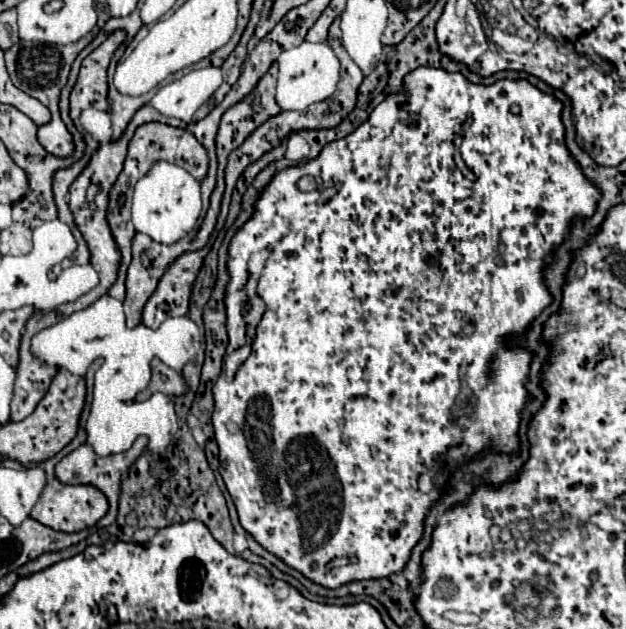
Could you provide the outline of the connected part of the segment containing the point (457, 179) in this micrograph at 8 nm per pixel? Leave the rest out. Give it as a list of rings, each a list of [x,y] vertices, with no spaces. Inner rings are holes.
[[[418,66],[416,70],[408,72],[404,76],[404,82],[402,82],[402,88],[394,94],[388,94],[384,98],[384,102],[380,102],[372,114],[368,116],[366,122],[362,122],[352,134],[344,136],[342,140],[334,140],[334,142],[328,142],[320,154],[314,158],[314,160],[308,160],[306,164],[300,164],[300,166],[290,166],[290,168],[284,168],[280,172],[274,174],[274,178],[268,182],[268,186],[260,192],[260,196],[256,198],[256,204],[254,204],[254,214],[252,218],[232,236],[230,240],[230,246],[228,246],[228,272],[230,272],[230,282],[226,284],[226,294],[224,294],[224,302],[228,304],[226,308],[226,324],[228,324],[228,334],[230,334],[230,344],[228,344],[228,352],[236,350],[238,346],[242,346],[244,342],[244,334],[246,334],[246,324],[242,320],[242,312],[244,312],[244,290],[242,286],[246,284],[248,280],[248,260],[254,252],[260,252],[260,250],[268,250],[268,258],[266,258],[266,264],[262,268],[262,274],[260,274],[260,280],[258,280],[258,286],[256,286],[256,294],[264,300],[266,304],[266,312],[262,314],[262,320],[258,322],[256,326],[256,336],[252,340],[252,354],[240,364],[240,368],[236,370],[232,382],[226,380],[224,374],[220,374],[218,382],[214,384],[212,388],[212,394],[214,394],[214,412],[212,412],[212,424],[214,424],[214,438],[216,438],[216,444],[220,448],[220,474],[224,478],[224,484],[236,504],[236,510],[238,510],[238,518],[240,518],[240,524],[242,528],[262,546],[266,548],[268,552],[276,554],[278,558],[282,558],[288,566],[296,568],[298,572],[302,572],[306,578],[314,580],[316,584],[322,584],[326,588],[338,588],[346,582],[352,582],[352,580],[376,580],[376,578],[384,578],[384,576],[390,576],[390,574],[396,574],[396,572],[402,572],[406,562],[410,560],[410,554],[412,554],[412,548],[420,542],[422,534],[424,534],[424,518],[426,514],[440,502],[442,498],[442,492],[440,490],[434,490],[434,492],[422,492],[418,488],[418,480],[422,474],[426,474],[428,470],[450,470],[452,464],[456,462],[462,462],[472,456],[482,456],[482,452],[490,450],[490,452],[496,452],[496,454],[518,454],[520,452],[520,438],[518,438],[518,426],[520,426],[520,414],[524,410],[524,404],[528,402],[528,390],[526,390],[526,382],[528,382],[528,372],[530,372],[530,362],[532,362],[532,352],[526,350],[526,348],[512,348],[506,340],[508,338],[522,338],[526,334],[526,330],[530,328],[532,320],[536,320],[540,316],[540,312],[554,300],[552,294],[548,292],[546,284],[544,284],[544,266],[552,260],[552,254],[556,252],[556,248],[570,236],[570,228],[578,222],[582,222],[584,218],[590,218],[594,212],[596,212],[596,206],[598,206],[598,200],[602,198],[602,192],[600,188],[588,180],[580,168],[580,164],[574,160],[574,156],[568,152],[566,148],[566,142],[564,142],[564,134],[566,134],[566,128],[562,124],[562,102],[552,96],[552,94],[544,94],[540,92],[536,86],[532,86],[528,80],[498,80],[494,84],[472,84],[464,74],[460,72],[446,72],[444,68],[428,68],[428,66]],[[304,176],[312,176],[314,180],[318,180],[318,186],[314,190],[300,190],[298,188],[298,182],[304,178]],[[430,256],[440,256],[438,264],[435,258],[431,258],[426,264],[426,260]],[[466,322],[472,322],[464,327],[464,336],[460,330],[462,330],[462,324]],[[304,438],[310,438],[310,450],[306,450],[304,454],[292,454],[292,450],[288,450],[288,444],[296,444],[298,440],[304,440]]]

